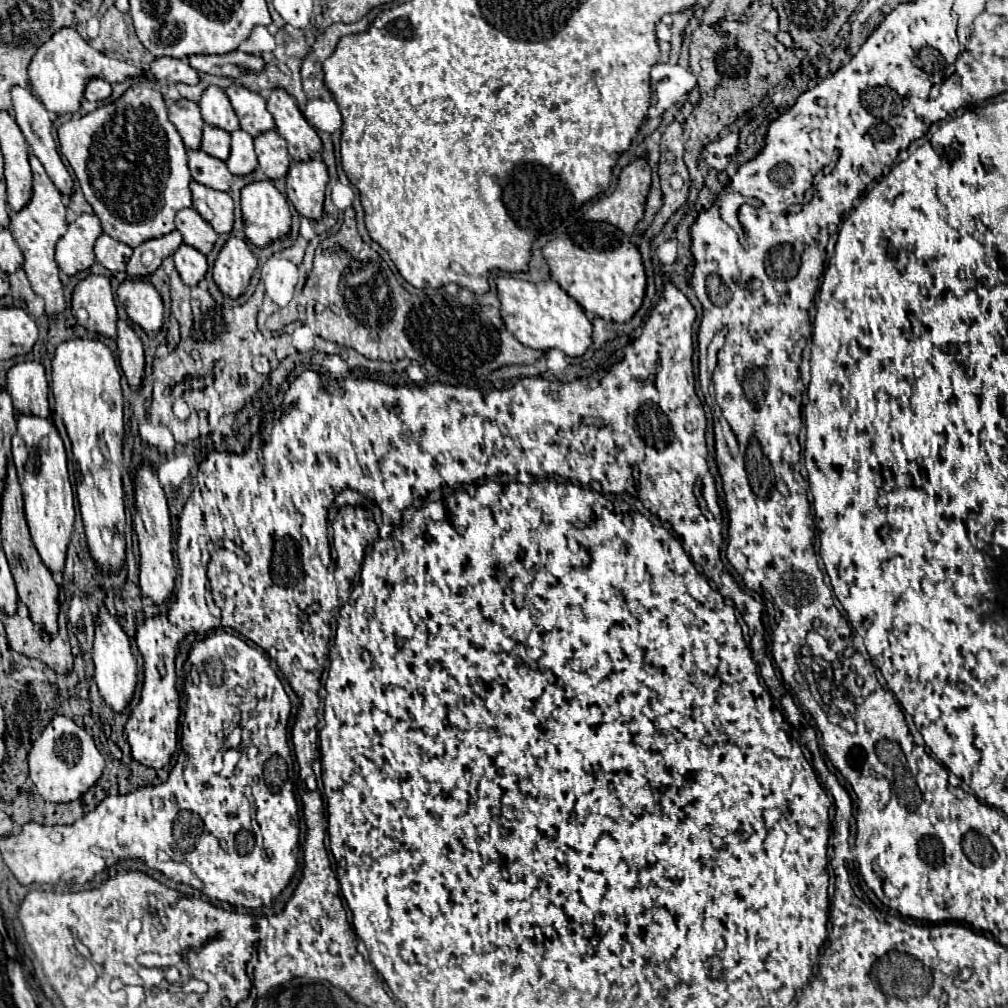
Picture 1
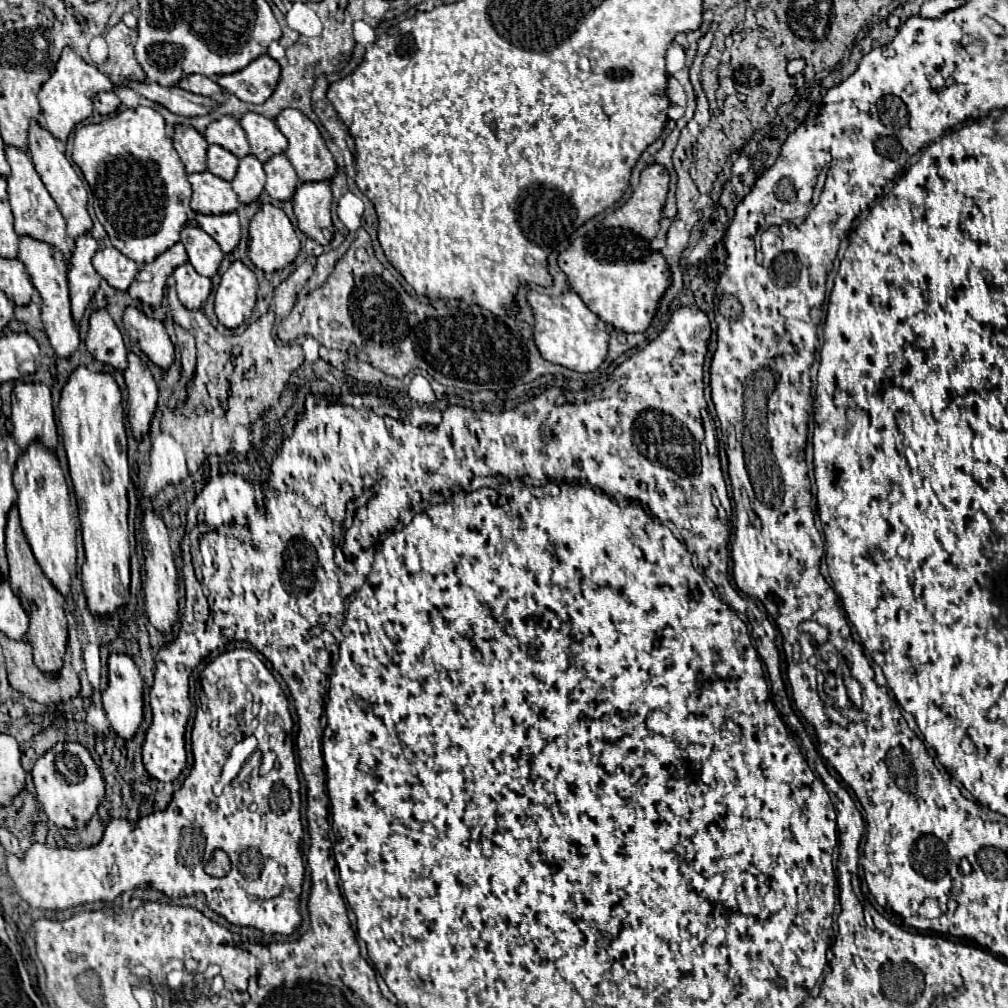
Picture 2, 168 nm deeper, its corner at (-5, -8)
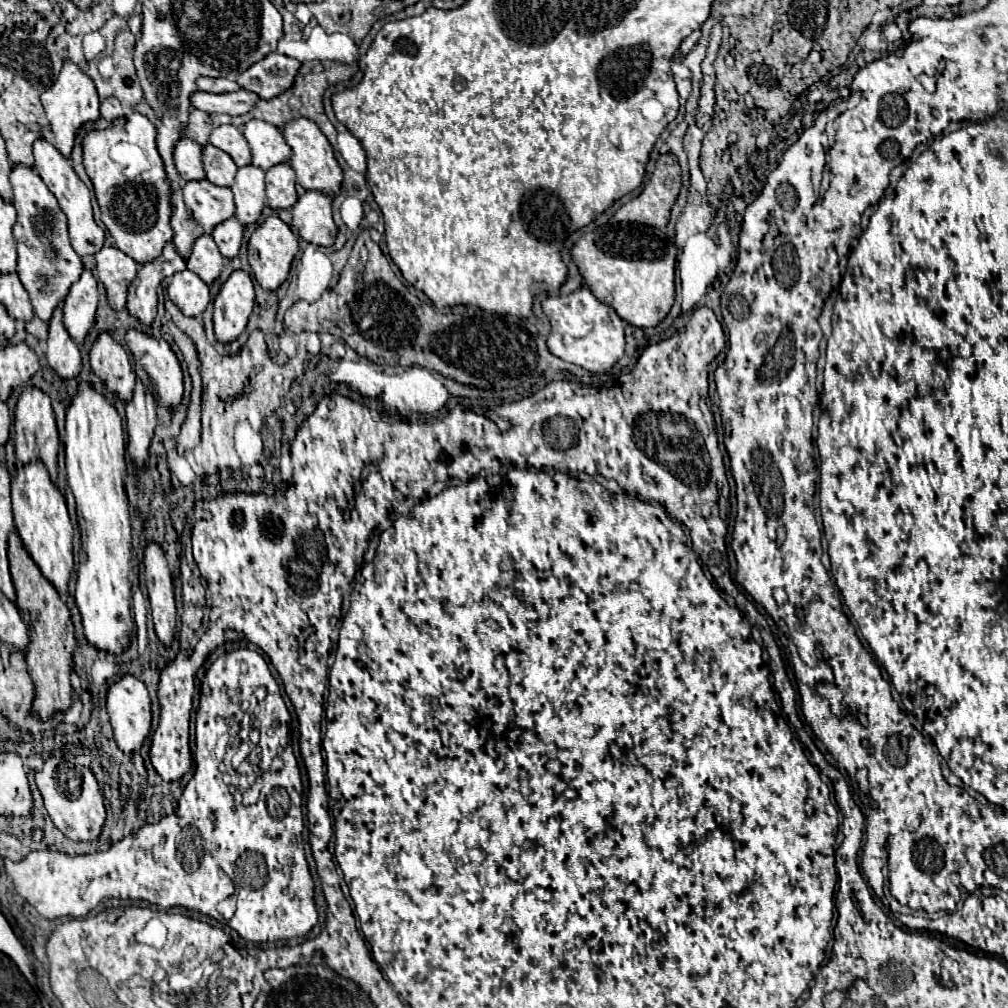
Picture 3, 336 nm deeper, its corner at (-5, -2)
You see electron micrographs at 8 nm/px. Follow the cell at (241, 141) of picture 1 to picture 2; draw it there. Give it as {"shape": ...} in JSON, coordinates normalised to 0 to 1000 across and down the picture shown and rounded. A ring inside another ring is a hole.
{"shape":[[[251,154],[241,156],[237,160],[237,168],[235,168],[235,174],[229,184],[237,195],[237,201],[247,203],[247,201],[255,199],[257,193],[261,191],[261,184],[263,184],[261,164]]]}

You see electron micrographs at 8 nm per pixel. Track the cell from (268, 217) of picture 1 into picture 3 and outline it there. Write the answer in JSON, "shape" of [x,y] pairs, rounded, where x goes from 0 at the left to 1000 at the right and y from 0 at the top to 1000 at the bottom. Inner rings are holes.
{"shape":[[[273,211],[267,213],[247,235],[247,253],[249,253],[247,263],[249,263],[251,273],[257,279],[257,283],[265,289],[275,287],[285,277],[285,271],[289,267],[289,259],[295,249],[297,249],[297,241],[293,237],[293,233],[289,231],[287,223],[283,219],[279,219]]]}

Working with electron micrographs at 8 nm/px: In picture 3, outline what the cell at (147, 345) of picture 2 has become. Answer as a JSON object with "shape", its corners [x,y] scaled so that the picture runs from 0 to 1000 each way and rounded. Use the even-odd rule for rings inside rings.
{"shape":[[[128,326],[124,340],[150,374],[160,400],[176,404],[182,394],[182,370],[170,342],[160,334],[146,332],[140,326]]]}

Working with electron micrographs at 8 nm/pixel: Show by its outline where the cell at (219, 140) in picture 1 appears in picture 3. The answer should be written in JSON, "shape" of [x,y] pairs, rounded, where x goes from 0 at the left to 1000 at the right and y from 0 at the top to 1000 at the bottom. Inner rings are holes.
{"shape":[[[207,142],[207,144],[201,146],[201,164],[203,164],[205,178],[209,182],[221,184],[221,186],[231,184],[235,164],[233,164],[233,160],[229,160],[227,152],[221,152],[217,146]]]}

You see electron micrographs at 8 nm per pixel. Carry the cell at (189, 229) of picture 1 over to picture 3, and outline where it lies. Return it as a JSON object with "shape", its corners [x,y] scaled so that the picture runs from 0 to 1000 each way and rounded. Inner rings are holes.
{"shape":[[[199,233],[193,237],[189,253],[186,257],[186,267],[195,271],[203,281],[211,281],[221,265],[221,255],[209,233]]]}

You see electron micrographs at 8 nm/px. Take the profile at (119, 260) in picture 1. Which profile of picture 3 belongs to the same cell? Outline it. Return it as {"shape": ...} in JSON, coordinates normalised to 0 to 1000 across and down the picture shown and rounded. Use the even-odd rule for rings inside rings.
{"shape":[[[104,243],[98,251],[94,251],[98,277],[106,287],[106,295],[112,307],[124,307],[126,283],[136,273],[136,261],[124,253],[120,247],[112,243]]]}

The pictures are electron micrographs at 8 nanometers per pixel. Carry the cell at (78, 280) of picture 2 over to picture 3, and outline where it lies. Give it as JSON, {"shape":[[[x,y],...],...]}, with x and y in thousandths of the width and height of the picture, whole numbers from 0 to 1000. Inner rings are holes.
{"shape":[[[82,267],[78,279],[70,283],[66,295],[64,295],[64,305],[63,305],[63,318],[64,326],[68,332],[82,340],[88,326],[92,324],[94,318],[94,309],[98,301],[98,291],[96,291],[96,277],[92,275],[90,267]]]}

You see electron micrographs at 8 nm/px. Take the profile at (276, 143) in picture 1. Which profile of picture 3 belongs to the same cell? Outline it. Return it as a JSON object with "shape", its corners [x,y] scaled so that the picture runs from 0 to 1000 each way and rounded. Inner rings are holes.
{"shape":[[[287,162],[271,164],[263,174],[265,201],[269,207],[285,207],[295,201],[293,170]]]}

